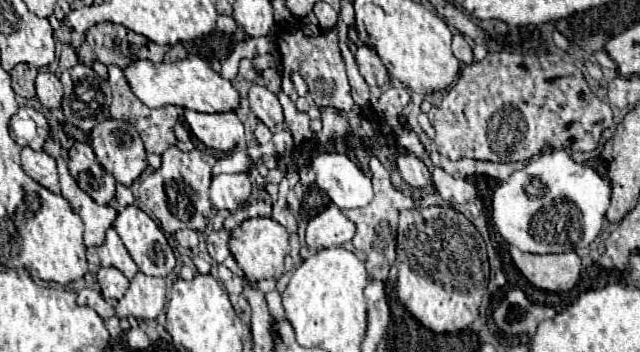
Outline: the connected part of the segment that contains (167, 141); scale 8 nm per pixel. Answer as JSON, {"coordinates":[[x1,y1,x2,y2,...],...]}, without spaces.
{"coordinates":[[108,66,108,82,110,82,110,88,112,88,112,104,110,104,110,116,112,118,118,118,118,120,126,120,130,122,142,136,142,142,146,146,148,152,154,152,154,154,162,154,166,148,174,146,176,144,176,136,174,136,174,126,178,122,178,108,176,106,164,106,164,108,148,108,146,104,142,104,142,100,138,100,126,78,124,78,124,72,118,68,118,66]]}

